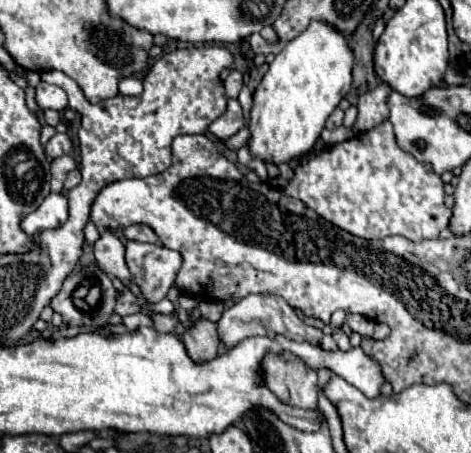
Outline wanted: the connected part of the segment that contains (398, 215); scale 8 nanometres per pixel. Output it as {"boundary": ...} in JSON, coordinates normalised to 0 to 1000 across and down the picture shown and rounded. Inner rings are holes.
{"boundary":[[[828,265],[628,366],[620,402],[599,419],[607,433],[641,442],[688,486],[773,530],[815,530],[837,517],[875,534],[930,525],[960,477],[960,464],[943,455],[934,389],[909,380],[909,366],[841,322]]]}

